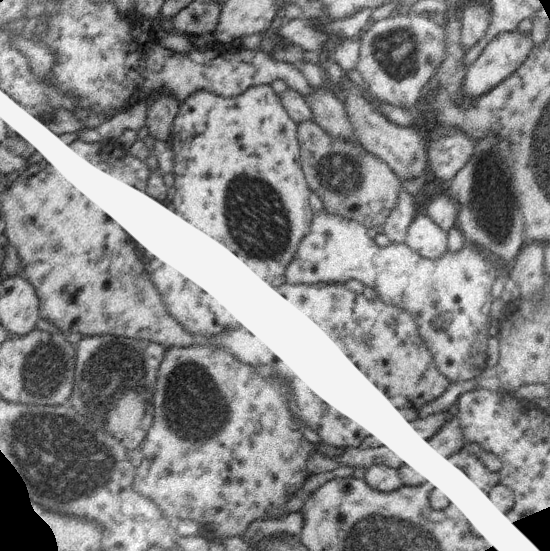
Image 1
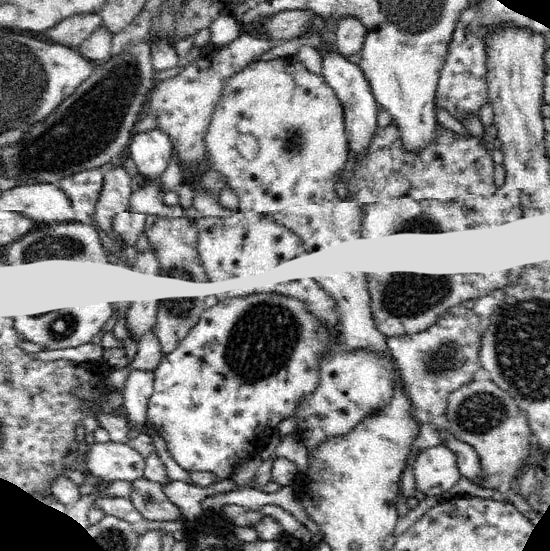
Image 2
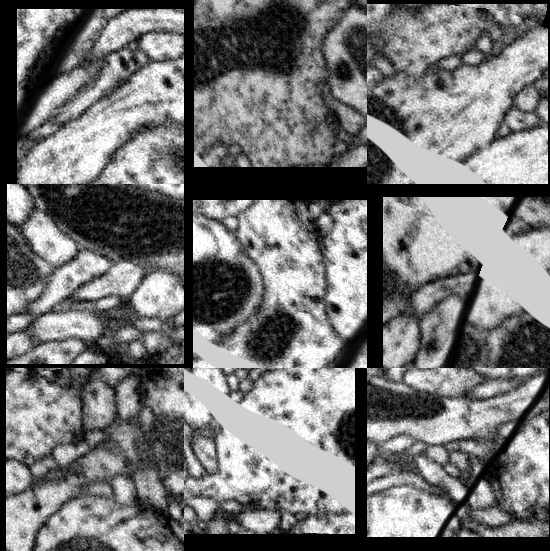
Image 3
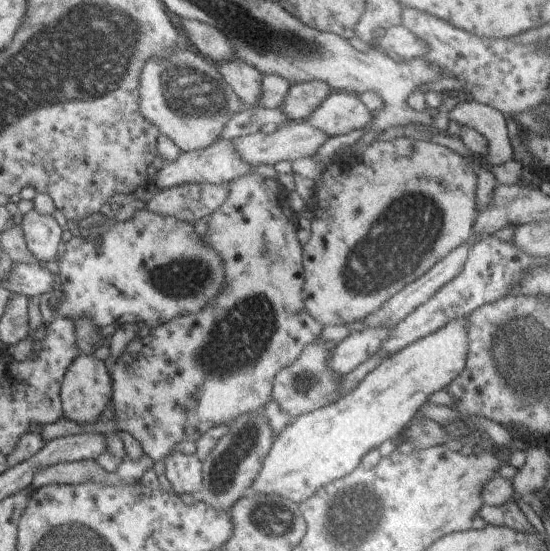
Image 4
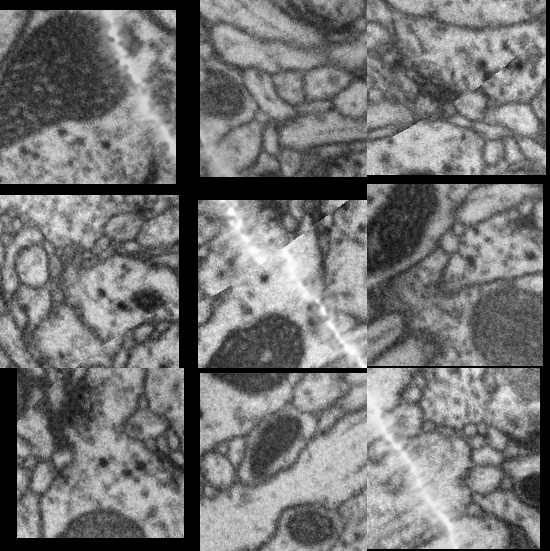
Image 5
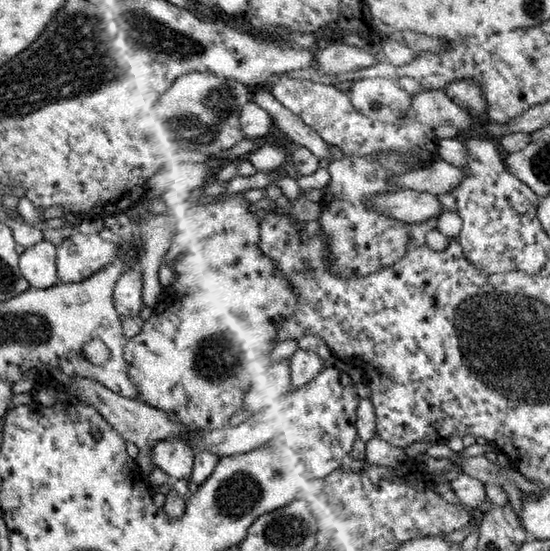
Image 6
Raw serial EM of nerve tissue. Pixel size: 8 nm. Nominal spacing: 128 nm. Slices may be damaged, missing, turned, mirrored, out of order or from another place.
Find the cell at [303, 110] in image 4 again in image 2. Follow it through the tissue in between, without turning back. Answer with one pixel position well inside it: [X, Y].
[129, 223]

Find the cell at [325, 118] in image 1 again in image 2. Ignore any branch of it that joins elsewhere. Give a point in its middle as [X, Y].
[141, 316]

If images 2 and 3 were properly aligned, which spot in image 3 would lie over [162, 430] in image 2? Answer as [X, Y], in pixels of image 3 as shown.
[259, 394]

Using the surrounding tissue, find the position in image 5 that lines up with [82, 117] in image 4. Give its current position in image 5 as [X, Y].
[68, 139]

